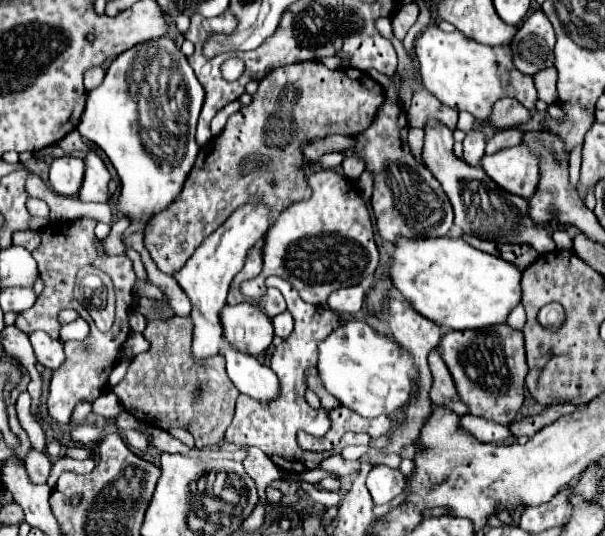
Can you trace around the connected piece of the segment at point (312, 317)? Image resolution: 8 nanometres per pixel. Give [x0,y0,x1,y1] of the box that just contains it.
[226,277,346,473]

